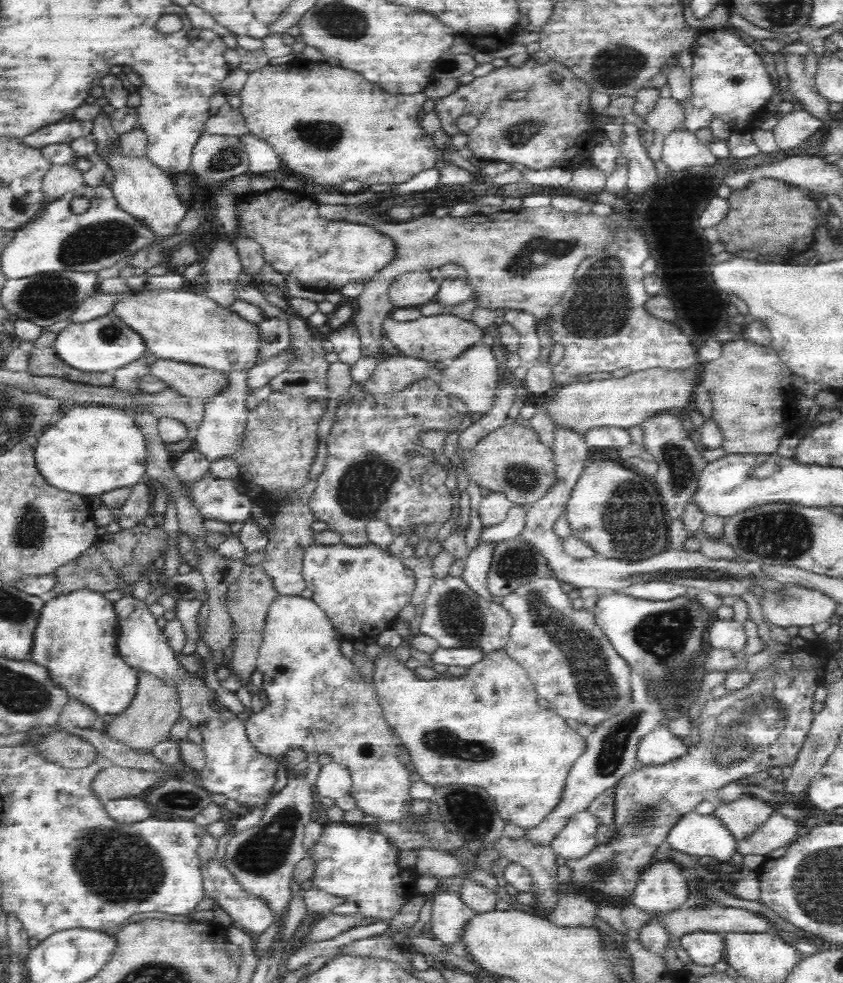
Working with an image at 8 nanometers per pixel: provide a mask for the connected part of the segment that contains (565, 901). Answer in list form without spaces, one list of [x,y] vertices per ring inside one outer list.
[[[566,893],[559,897],[554,910],[546,918],[560,928],[594,927],[598,905],[586,895]]]

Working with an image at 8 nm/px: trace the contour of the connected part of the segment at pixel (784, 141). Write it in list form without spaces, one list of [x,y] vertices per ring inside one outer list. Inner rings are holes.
[[[803,109],[799,112],[783,114],[779,124],[772,131],[776,148],[778,150],[796,148],[821,128],[822,124]]]

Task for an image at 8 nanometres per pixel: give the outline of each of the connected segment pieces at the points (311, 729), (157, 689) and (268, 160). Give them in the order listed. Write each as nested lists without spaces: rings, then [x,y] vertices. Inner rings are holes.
[[[278,596],[278,600],[268,611],[265,633],[255,664],[255,670],[262,674],[266,702],[262,702],[262,708],[258,712],[250,711],[250,716],[244,721],[248,741],[258,754],[275,763],[283,761],[286,752],[294,748],[300,748],[306,754],[330,756],[332,763],[348,769],[351,778],[349,794],[356,801],[356,808],[361,814],[372,816],[378,824],[398,823],[410,835],[424,837],[424,841],[431,847],[433,838],[428,817],[412,812],[414,798],[410,795],[410,788],[418,778],[412,766],[400,760],[400,750],[405,744],[388,724],[374,681],[366,680],[356,669],[352,659],[342,654],[341,642],[328,615],[312,599]]]
[[[138,670],[136,692],[130,706],[116,714],[116,718],[109,722],[108,735],[124,745],[148,753],[152,747],[169,740],[170,729],[181,715],[179,686],[173,678],[162,678],[159,675],[150,674]]]
[[[248,132],[236,137],[248,155],[249,172],[262,176],[265,172],[272,172],[281,167],[282,164],[278,160],[278,156],[268,143]]]

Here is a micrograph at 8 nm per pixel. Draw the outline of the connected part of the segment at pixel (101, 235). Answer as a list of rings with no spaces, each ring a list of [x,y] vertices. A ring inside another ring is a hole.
[[[84,184],[84,186],[64,194],[58,200],[47,203],[26,226],[15,231],[15,237],[4,248],[1,257],[1,271],[6,280],[20,280],[21,278],[30,278],[35,274],[56,273],[58,271],[84,272],[91,270],[98,272],[103,268],[114,266],[125,257],[135,255],[139,250],[153,242],[152,233],[142,223],[131,220],[130,216],[122,211],[110,190],[110,188],[102,185],[92,188]],[[80,194],[87,196],[91,205],[88,212],[74,215],[70,213],[70,200]]]

